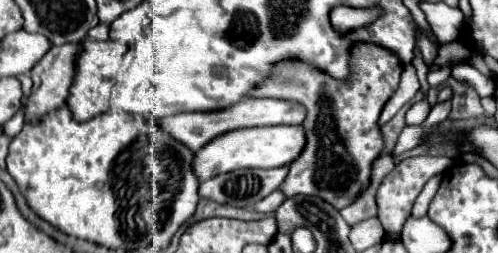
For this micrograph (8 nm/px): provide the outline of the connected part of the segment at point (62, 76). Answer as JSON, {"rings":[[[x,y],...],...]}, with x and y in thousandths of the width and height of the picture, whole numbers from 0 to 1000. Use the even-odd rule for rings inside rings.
{"rings":[[[133,170],[104,186],[96,217],[64,273],[64,368],[56,383],[52,478],[84,470],[96,439],[133,407],[137,360],[149,328],[153,233],[165,202],[165,170]]]}

